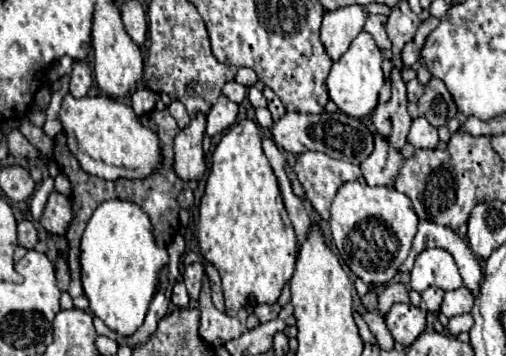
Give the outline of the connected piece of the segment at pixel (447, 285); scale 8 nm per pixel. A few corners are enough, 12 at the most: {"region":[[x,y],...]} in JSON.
{"region":[[424,249],[410,271],[410,289],[462,287],[454,257]]}

